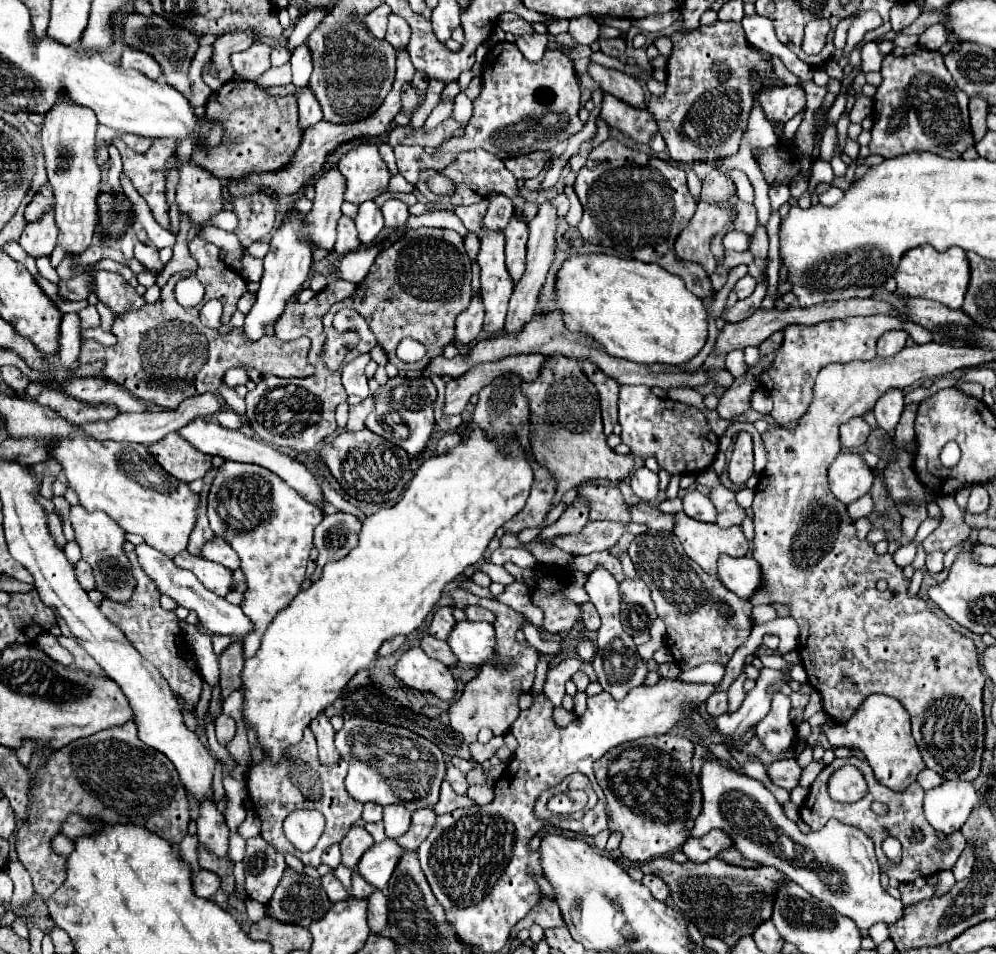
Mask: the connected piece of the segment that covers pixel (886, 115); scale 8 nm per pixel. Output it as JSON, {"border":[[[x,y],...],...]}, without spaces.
{"border":[[[919,46],[907,50],[893,48],[893,52],[883,58],[881,70],[883,70],[881,72],[883,82],[873,98],[873,128],[869,142],[871,154],[879,154],[883,158],[897,158],[899,154],[921,150],[921,152],[933,152],[943,158],[959,158],[961,152],[965,152],[969,146],[975,144],[969,130],[969,112],[967,112],[969,96],[955,86],[949,70],[943,64],[943,56],[939,50],[925,50]]]}

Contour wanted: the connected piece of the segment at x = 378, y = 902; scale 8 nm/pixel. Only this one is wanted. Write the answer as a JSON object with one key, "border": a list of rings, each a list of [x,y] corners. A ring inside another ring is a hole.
{"border":[[[375,890],[367,902],[369,902],[369,906],[367,906],[369,928],[371,928],[371,932],[381,932],[383,926],[387,924],[387,898],[381,890]]]}

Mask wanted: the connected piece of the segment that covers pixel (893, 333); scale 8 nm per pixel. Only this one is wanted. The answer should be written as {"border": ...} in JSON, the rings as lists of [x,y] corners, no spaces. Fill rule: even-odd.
{"border":[[[889,330],[877,340],[877,356],[893,356],[905,346],[907,334],[901,330]]]}

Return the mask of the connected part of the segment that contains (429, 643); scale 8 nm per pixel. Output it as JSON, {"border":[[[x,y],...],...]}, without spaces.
{"border":[[[423,636],[421,642],[419,642],[419,646],[425,650],[427,656],[443,662],[445,666],[455,666],[457,664],[457,658],[453,656],[453,652],[449,650],[449,646],[447,646],[445,640],[437,640],[433,636]]]}

